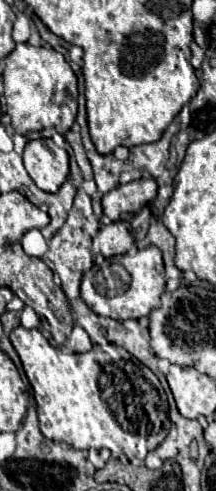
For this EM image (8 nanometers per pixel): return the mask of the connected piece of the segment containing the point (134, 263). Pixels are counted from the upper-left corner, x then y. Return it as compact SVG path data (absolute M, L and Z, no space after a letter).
M151 245L151 247L145 247L145 249L139 249L135 255L117 255L111 259L113 263L119 263L131 277L131 283L129 283L129 289L121 295L121 297L103 297L95 291L93 287L93 273L87 271L81 279L81 297L83 301L101 317L111 317L111 319L119 319L119 321L125 321L125 319L139 319L143 315L149 315L155 307L159 307L159 297L161 293L165 291L165 277L163 277L163 259L161 259L161 251Z

